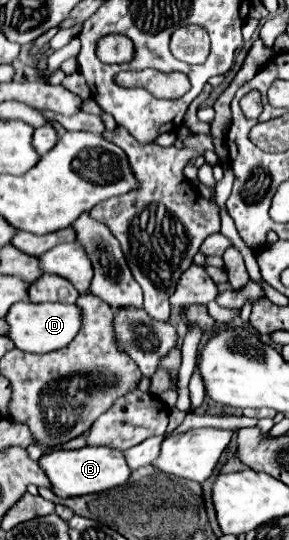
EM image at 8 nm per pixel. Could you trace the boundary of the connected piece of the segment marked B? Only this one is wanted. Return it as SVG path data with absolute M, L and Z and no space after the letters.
M83 447L77 451L55 451L51 455L41 457L39 465L47 473L53 485L51 487L53 493L63 499L113 489L117 485L123 485L131 475L131 469L125 461L123 451L117 451L113 447Z

